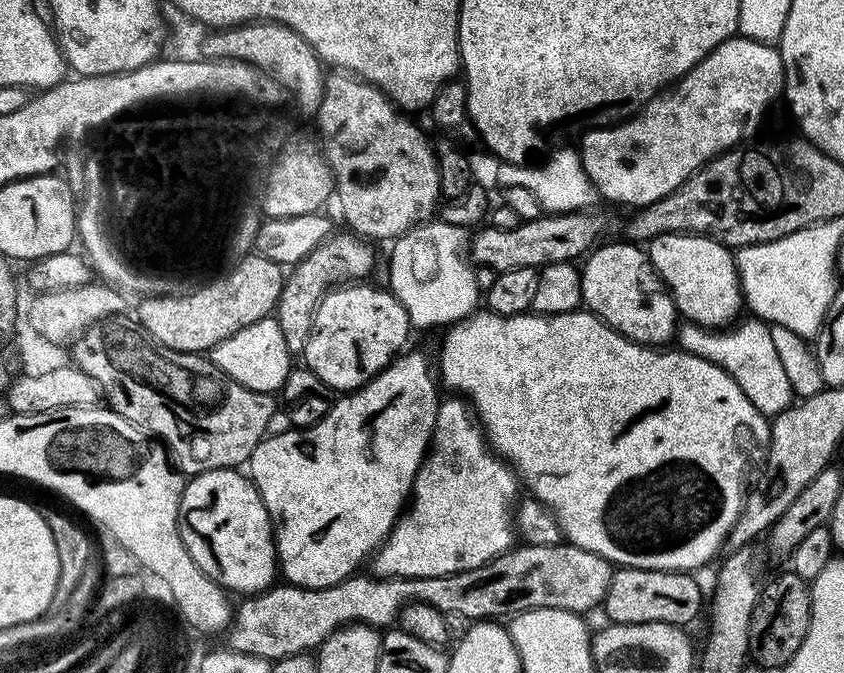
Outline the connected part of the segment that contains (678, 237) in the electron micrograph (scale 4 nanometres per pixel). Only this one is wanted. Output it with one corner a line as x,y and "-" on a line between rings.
675,232
647,241
646,251
660,279
672,293
677,313
685,321
692,321
706,328
723,329
740,316
742,293
733,249
708,236

